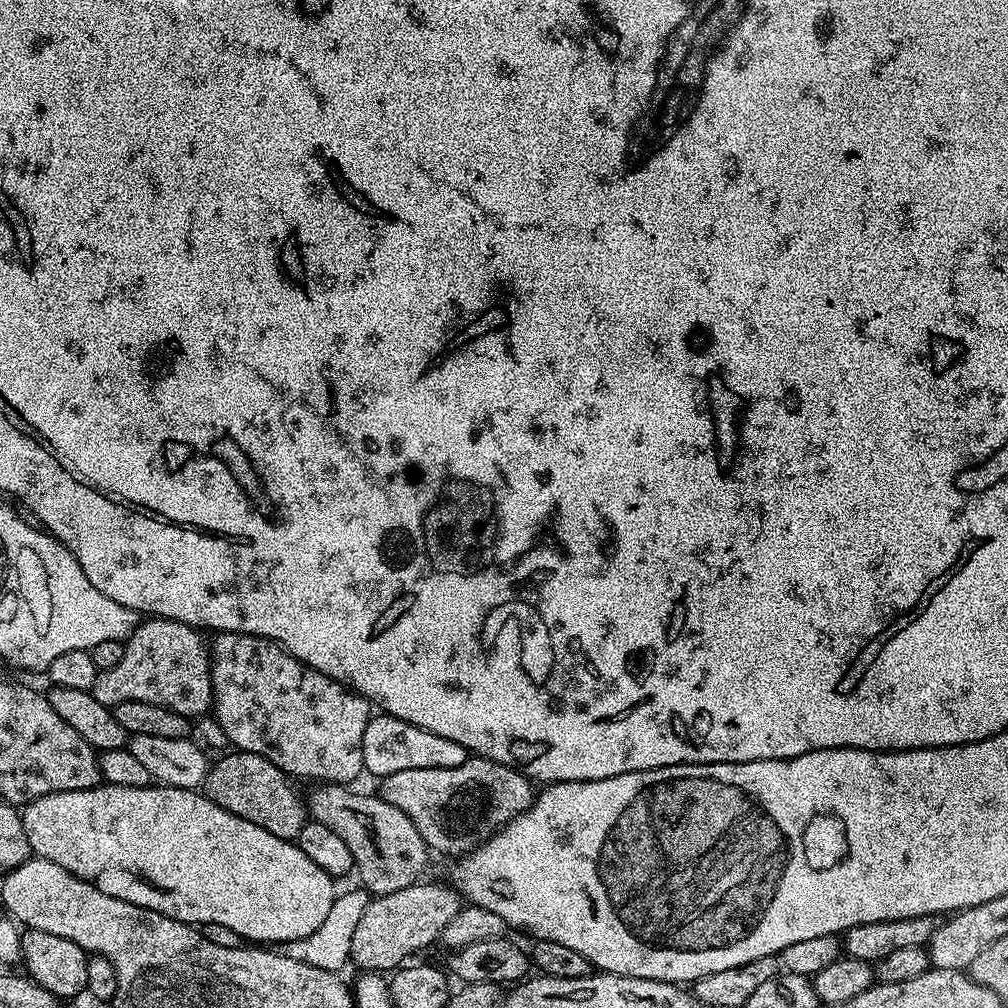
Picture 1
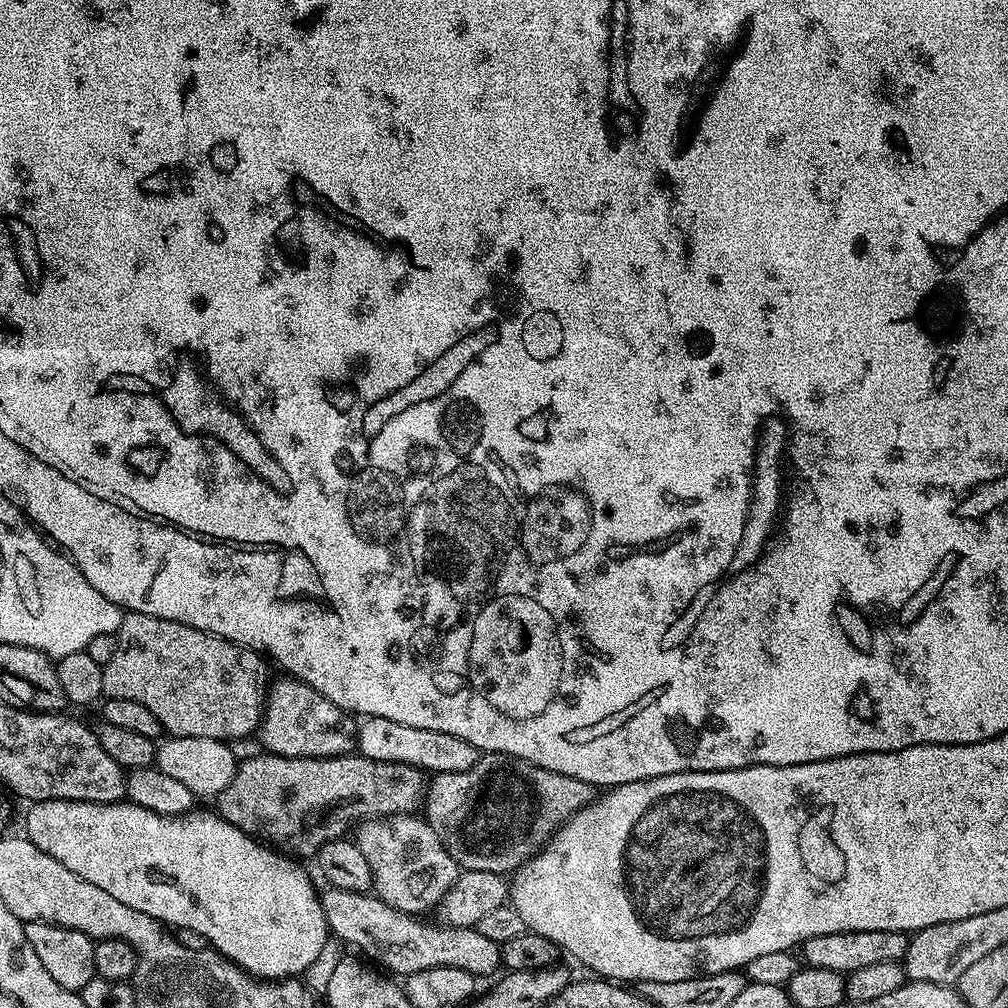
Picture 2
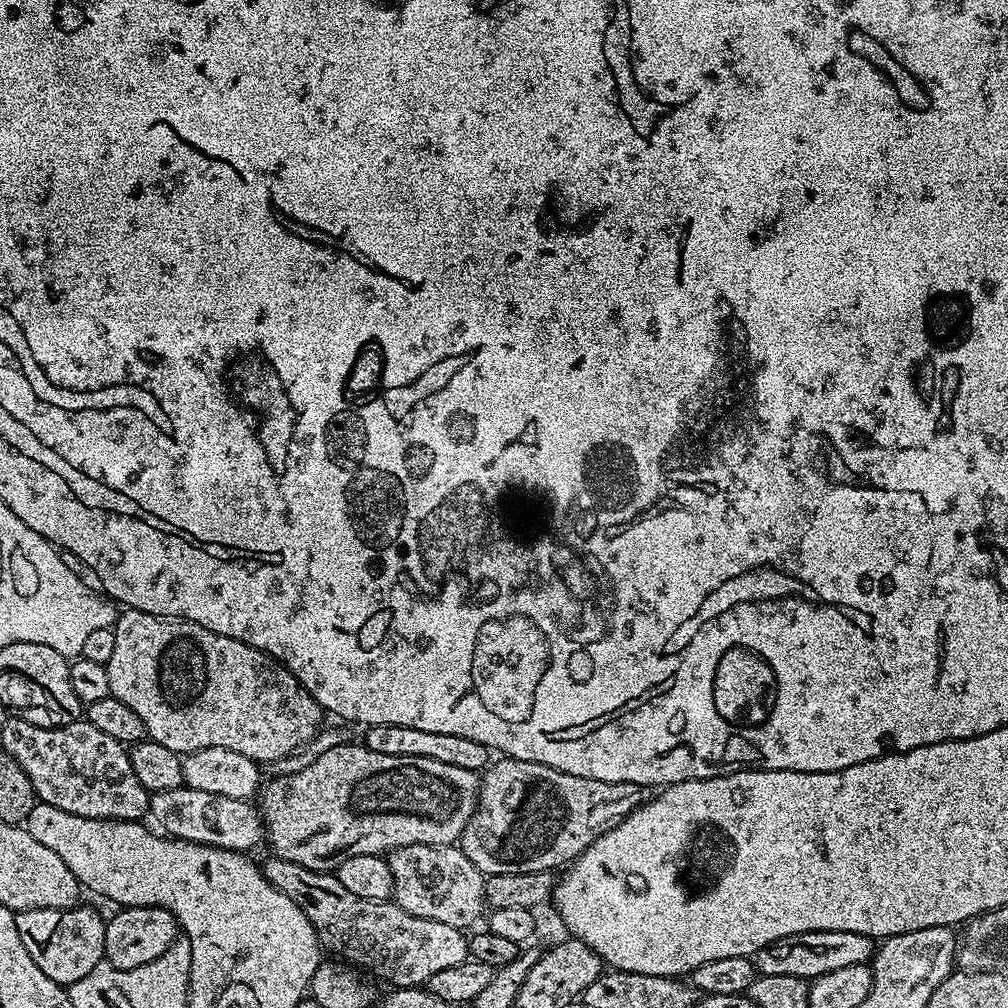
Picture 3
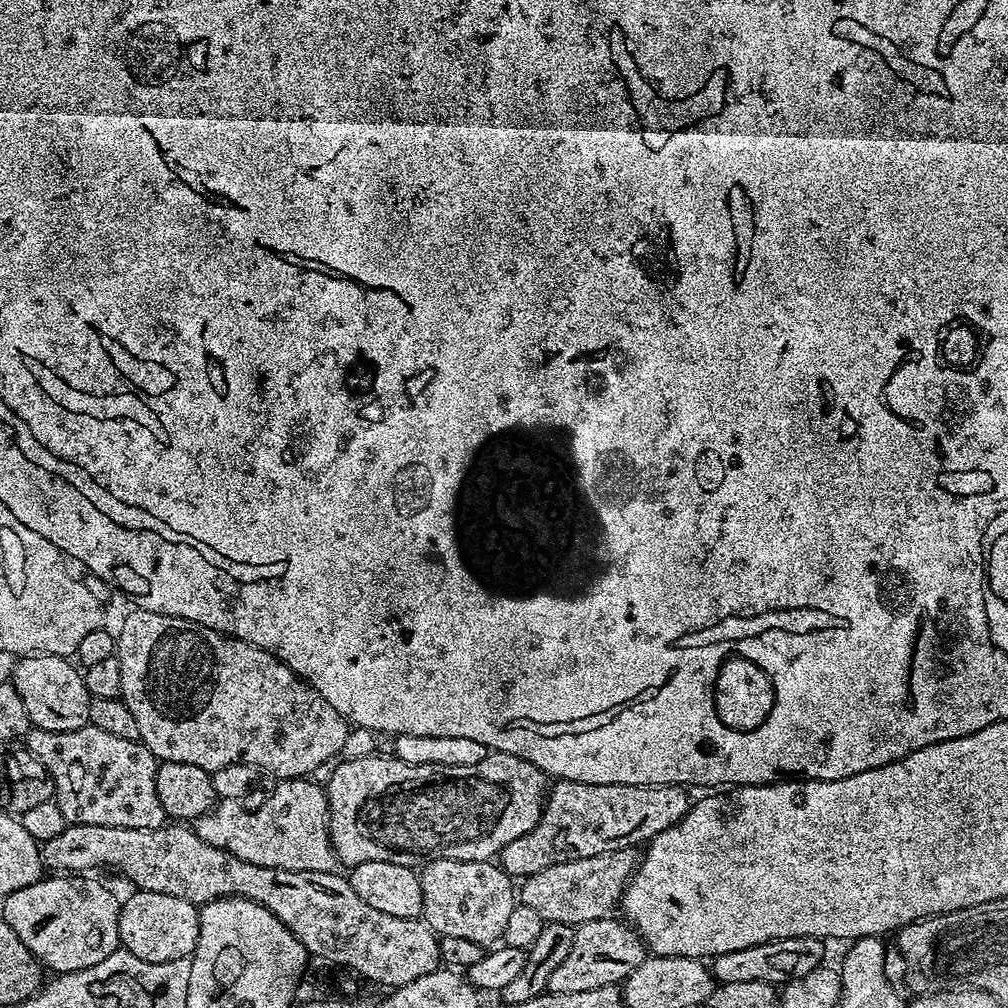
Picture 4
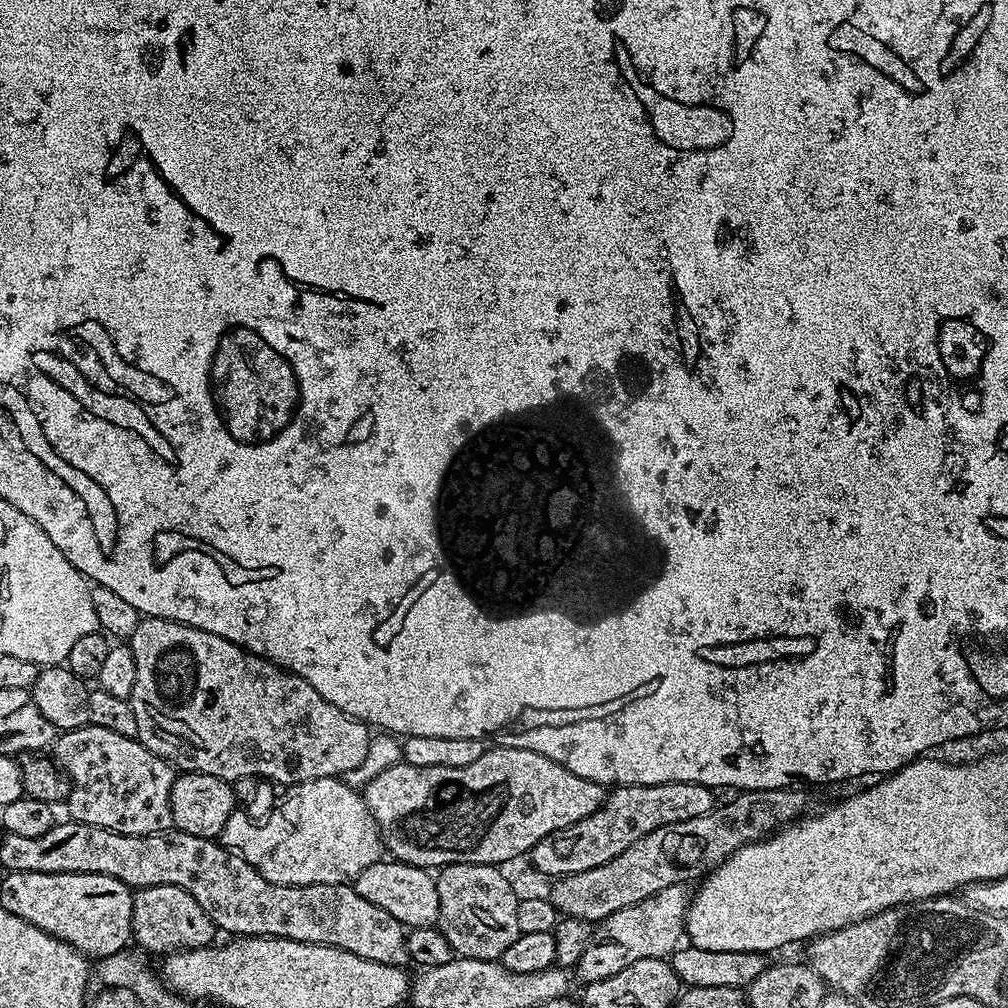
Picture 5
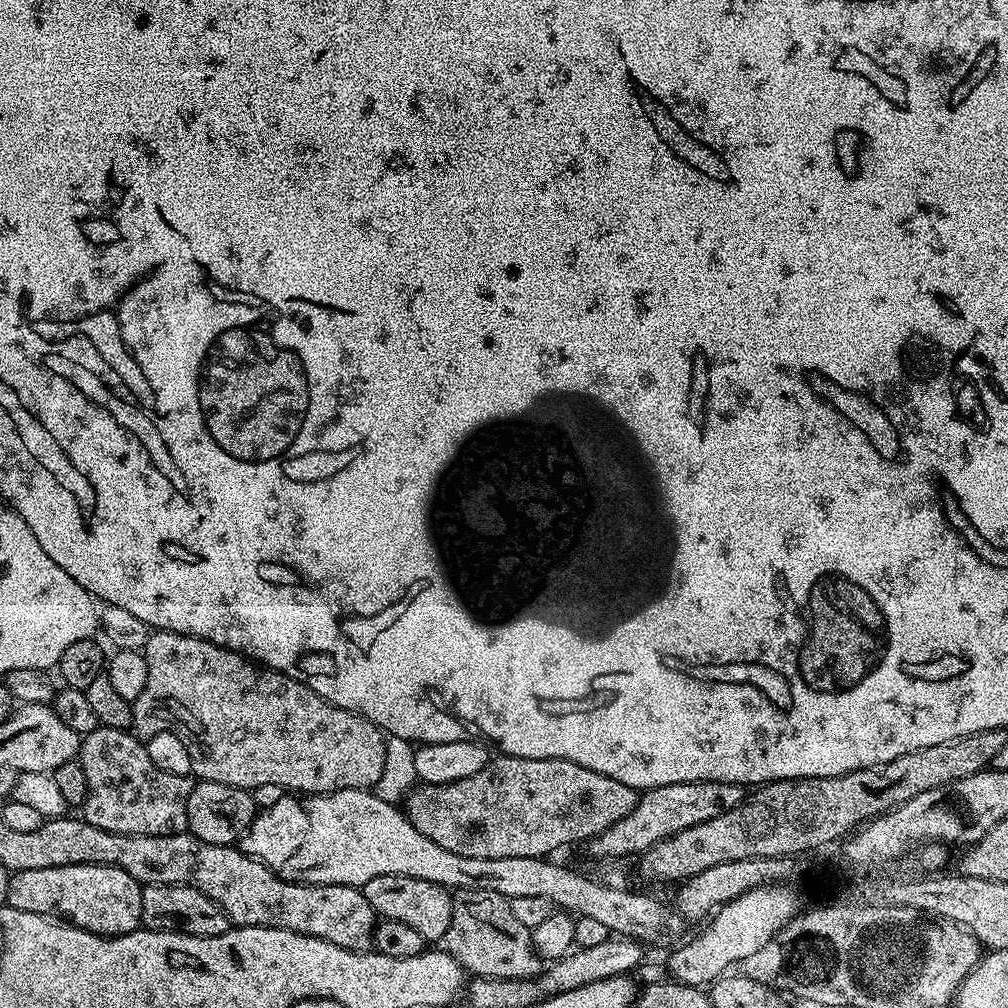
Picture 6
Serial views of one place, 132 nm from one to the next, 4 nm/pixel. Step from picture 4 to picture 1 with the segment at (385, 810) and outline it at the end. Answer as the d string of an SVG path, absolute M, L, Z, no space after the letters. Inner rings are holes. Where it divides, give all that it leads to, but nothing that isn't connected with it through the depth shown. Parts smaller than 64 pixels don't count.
M232 750L219 758L221 760L217 764L215 761L209 767L202 785L202 791L205 796L210 798L210 802L222 806L222 810L230 810L230 814L238 814L238 818L246 818L246 822L254 822L254 826L262 826L262 830L270 830L270 834L274 834L278 838L295 841L310 817L305 797L302 792L300 796L299 790L292 785L295 784L293 777L278 766L274 766L274 762L270 762L253 752Z

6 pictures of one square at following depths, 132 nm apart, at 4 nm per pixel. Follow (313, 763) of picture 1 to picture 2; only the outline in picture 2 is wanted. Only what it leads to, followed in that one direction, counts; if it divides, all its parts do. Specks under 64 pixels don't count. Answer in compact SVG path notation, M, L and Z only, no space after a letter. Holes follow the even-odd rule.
M295 678L273 679L266 693L264 716L260 719L258 739L265 753L286 758L330 758L331 756L346 756L354 748L353 717L346 714L330 698L318 694L310 686L306 686Z

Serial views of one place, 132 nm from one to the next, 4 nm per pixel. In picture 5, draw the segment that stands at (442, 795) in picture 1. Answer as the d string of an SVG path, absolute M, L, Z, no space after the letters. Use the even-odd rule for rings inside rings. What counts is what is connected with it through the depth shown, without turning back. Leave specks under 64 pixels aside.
M694 782L625 784L613 787L605 795L604 805L598 810L594 810L594 814L558 830L552 836L542 838L542 842L535 844L532 847L530 859L532 859L533 866L542 875L548 876L547 878L559 878L586 870L594 870L594 866L602 866L606 862L618 858L618 854L622 854L622 850L630 850L630 846L634 846L634 842L638 842L638 838L646 838L646 834L658 830L662 826L686 822L686 818L702 818L702 814L706 814L717 807L718 799L716 800L716 796L717 793L713 789Z

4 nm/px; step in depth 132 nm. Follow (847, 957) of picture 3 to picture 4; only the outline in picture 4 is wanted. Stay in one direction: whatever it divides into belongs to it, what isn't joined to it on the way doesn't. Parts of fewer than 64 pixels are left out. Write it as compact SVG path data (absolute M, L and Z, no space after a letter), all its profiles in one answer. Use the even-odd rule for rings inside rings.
M791 936L778 938L770 942L762 942L758 946L746 946L746 950L730 950L730 954L722 954L711 961L713 976L721 984L726 982L766 982L783 986L799 976L810 974L821 967L824 960L825 941L819 936Z

